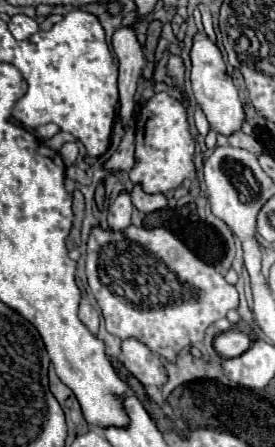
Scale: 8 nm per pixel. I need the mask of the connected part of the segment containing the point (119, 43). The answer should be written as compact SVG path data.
M132 28L116 30L112 36L112 50L118 58L118 92L120 92L120 120L124 128L134 126L134 92L138 78L142 76L144 66L144 54L142 46L136 40L136 34Z

